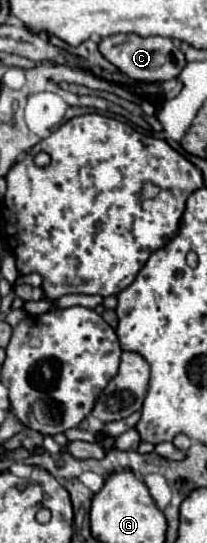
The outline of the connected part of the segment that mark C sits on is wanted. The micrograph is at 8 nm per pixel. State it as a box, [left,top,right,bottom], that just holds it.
[99,34,187,82]

